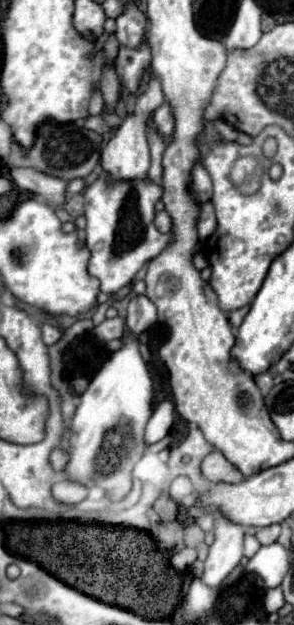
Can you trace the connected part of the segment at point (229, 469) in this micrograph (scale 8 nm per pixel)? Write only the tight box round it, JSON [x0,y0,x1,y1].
[201,450,245,484]

